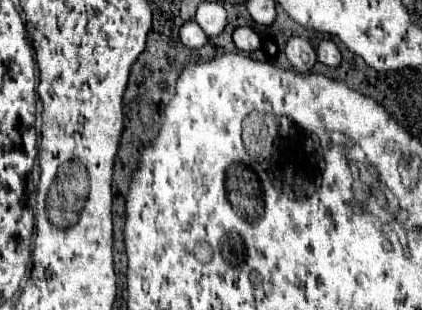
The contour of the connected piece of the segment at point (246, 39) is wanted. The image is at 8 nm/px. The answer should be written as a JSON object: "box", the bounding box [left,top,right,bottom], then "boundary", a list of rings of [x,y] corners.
{"box":[234,27,260,51],"boundary":[[[250,27],[234,29],[234,43],[240,51],[256,51],[260,47],[260,37]]]}

